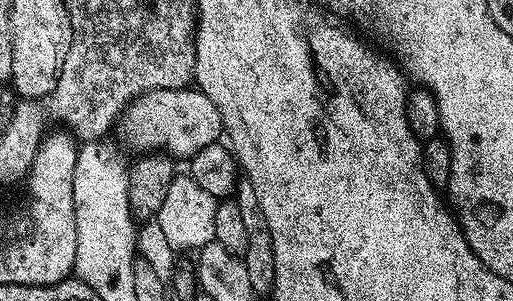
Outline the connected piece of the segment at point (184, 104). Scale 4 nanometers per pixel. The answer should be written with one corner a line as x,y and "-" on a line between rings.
198,87
162,88
132,100
117,124
117,132
135,154
166,153
172,158
190,158
224,135
221,114

